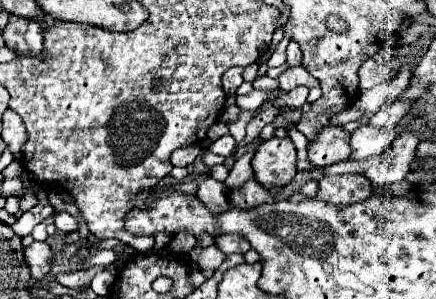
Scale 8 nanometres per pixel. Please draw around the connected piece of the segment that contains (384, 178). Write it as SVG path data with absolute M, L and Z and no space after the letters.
M405 133L401 135L393 147L379 157L371 157L365 161L341 161L331 167L323 167L321 173L325 175L343 175L343 173L361 173L365 175L377 189L375 195L383 195L385 187L403 181L407 177L409 163L415 157L415 149L419 145L419 139L415 133Z

